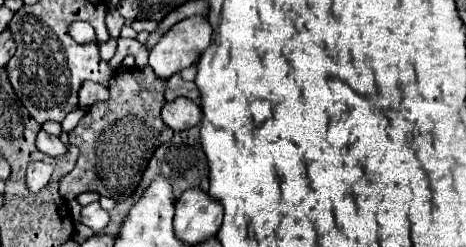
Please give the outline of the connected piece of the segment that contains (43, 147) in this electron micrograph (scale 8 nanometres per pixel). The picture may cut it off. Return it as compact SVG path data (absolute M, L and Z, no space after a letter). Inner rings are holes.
M40 131L40 133L38 133L36 147L38 147L42 153L50 155L50 157L60 157L60 155L64 155L64 153L68 151L68 147L60 141L60 137L50 135L50 133L46 133L46 131Z

